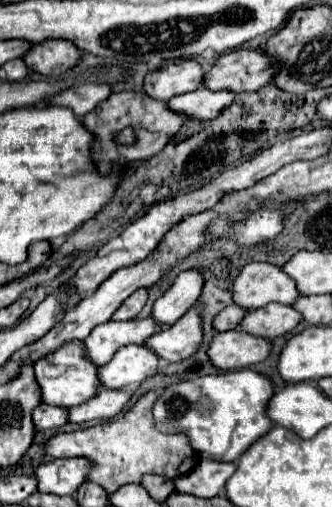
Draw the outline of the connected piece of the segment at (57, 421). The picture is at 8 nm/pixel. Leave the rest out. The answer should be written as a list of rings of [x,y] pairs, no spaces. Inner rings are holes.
[[[41,403],[33,409],[33,425],[37,431],[63,427],[65,423],[67,423],[67,415],[65,415],[65,409],[61,409],[61,407],[49,407],[49,405]]]

